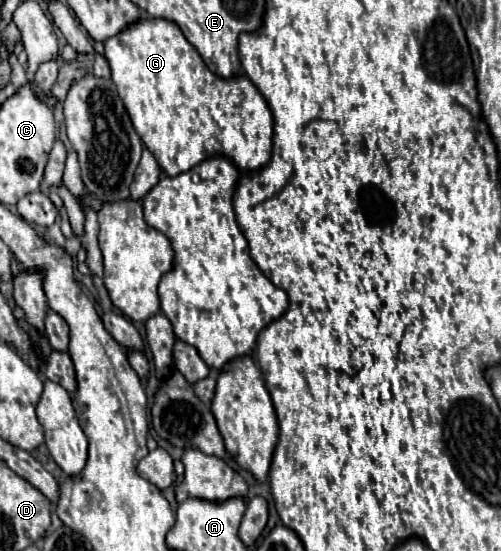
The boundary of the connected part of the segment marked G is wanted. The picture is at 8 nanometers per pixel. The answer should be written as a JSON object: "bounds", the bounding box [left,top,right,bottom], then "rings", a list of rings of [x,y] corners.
{"bounds":[104,17,274,175],"rings":[[[142,17],[140,21],[134,21],[116,37],[104,41],[104,59],[110,65],[112,83],[120,93],[120,99],[132,119],[136,133],[140,135],[142,143],[154,153],[160,169],[166,175],[184,173],[206,157],[214,155],[230,157],[240,171],[262,169],[270,161],[274,119],[262,93],[242,73],[230,79],[214,75],[174,21],[156,17]]]}

